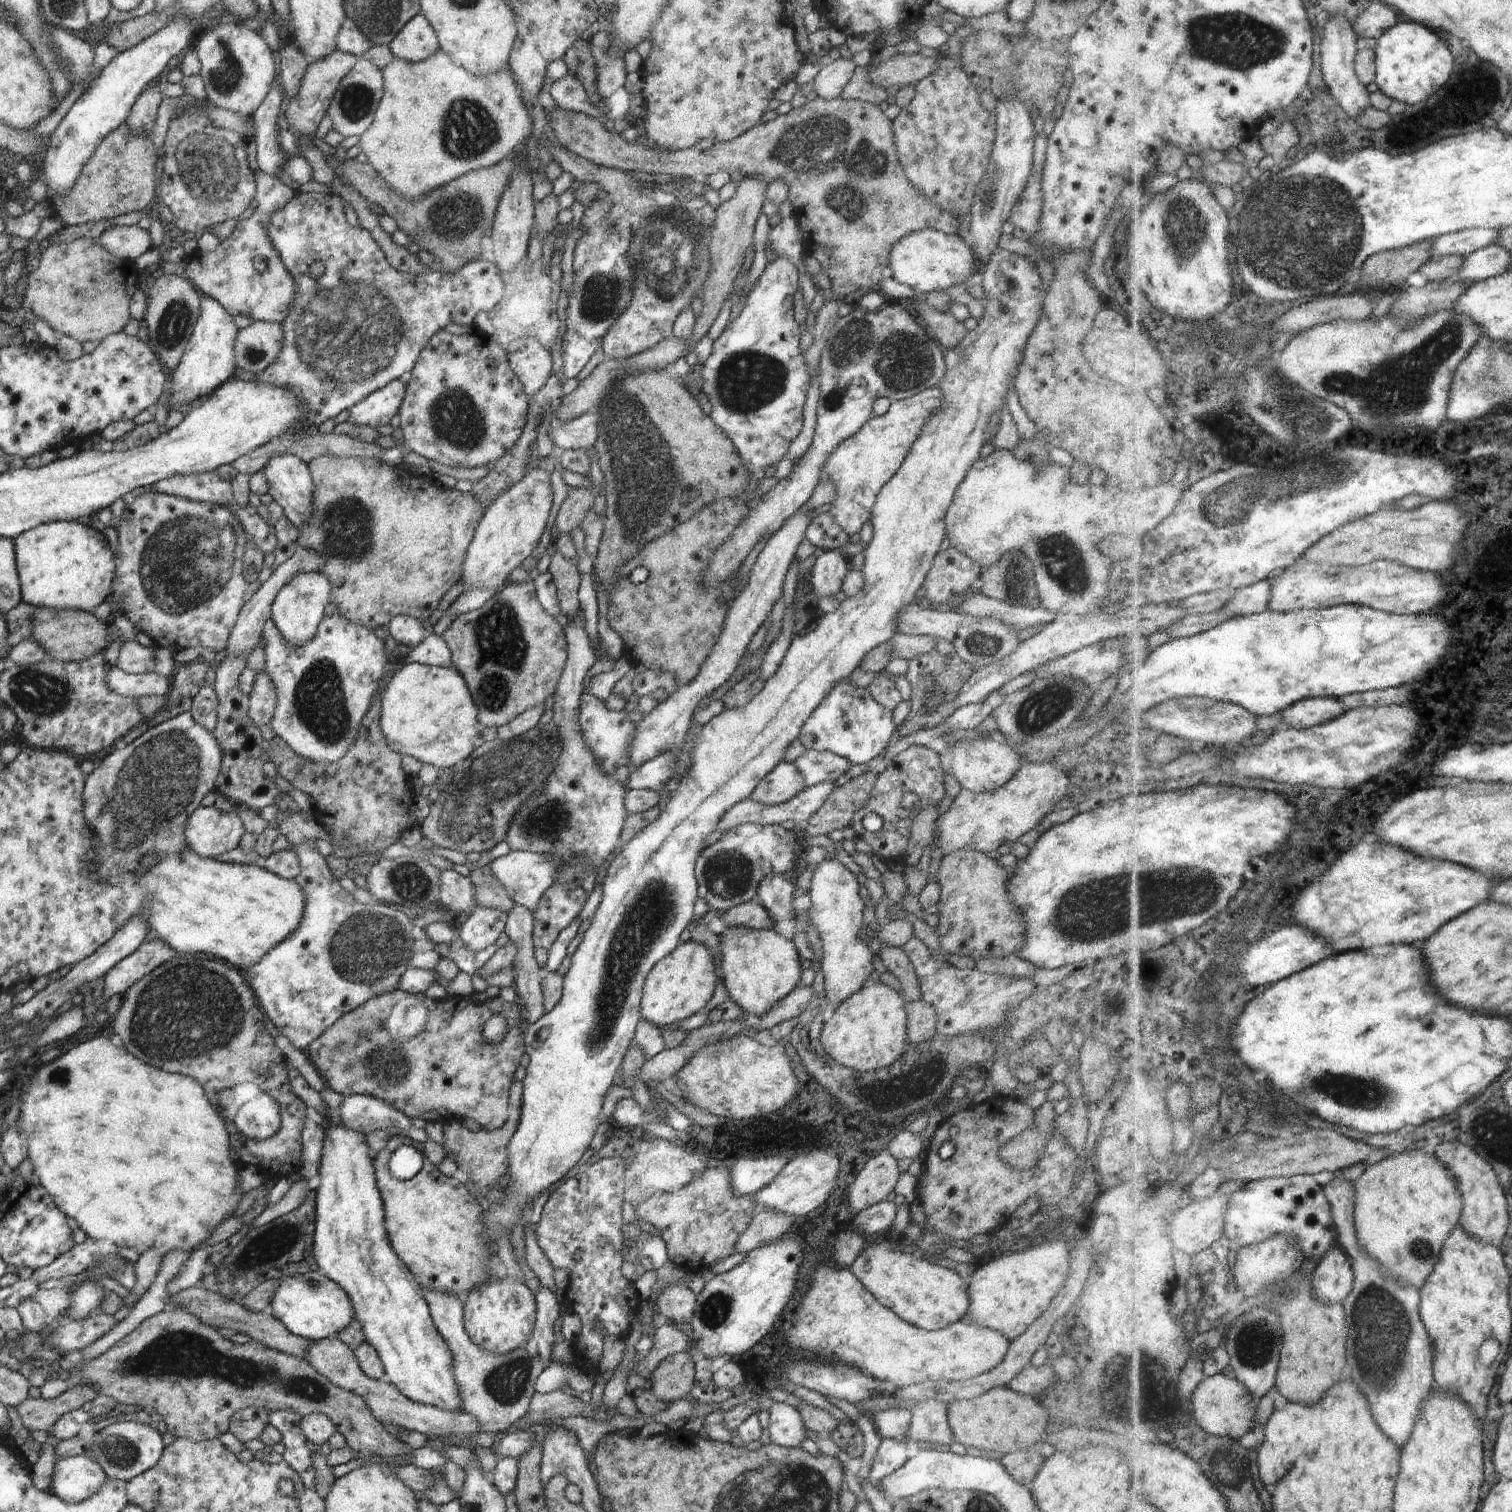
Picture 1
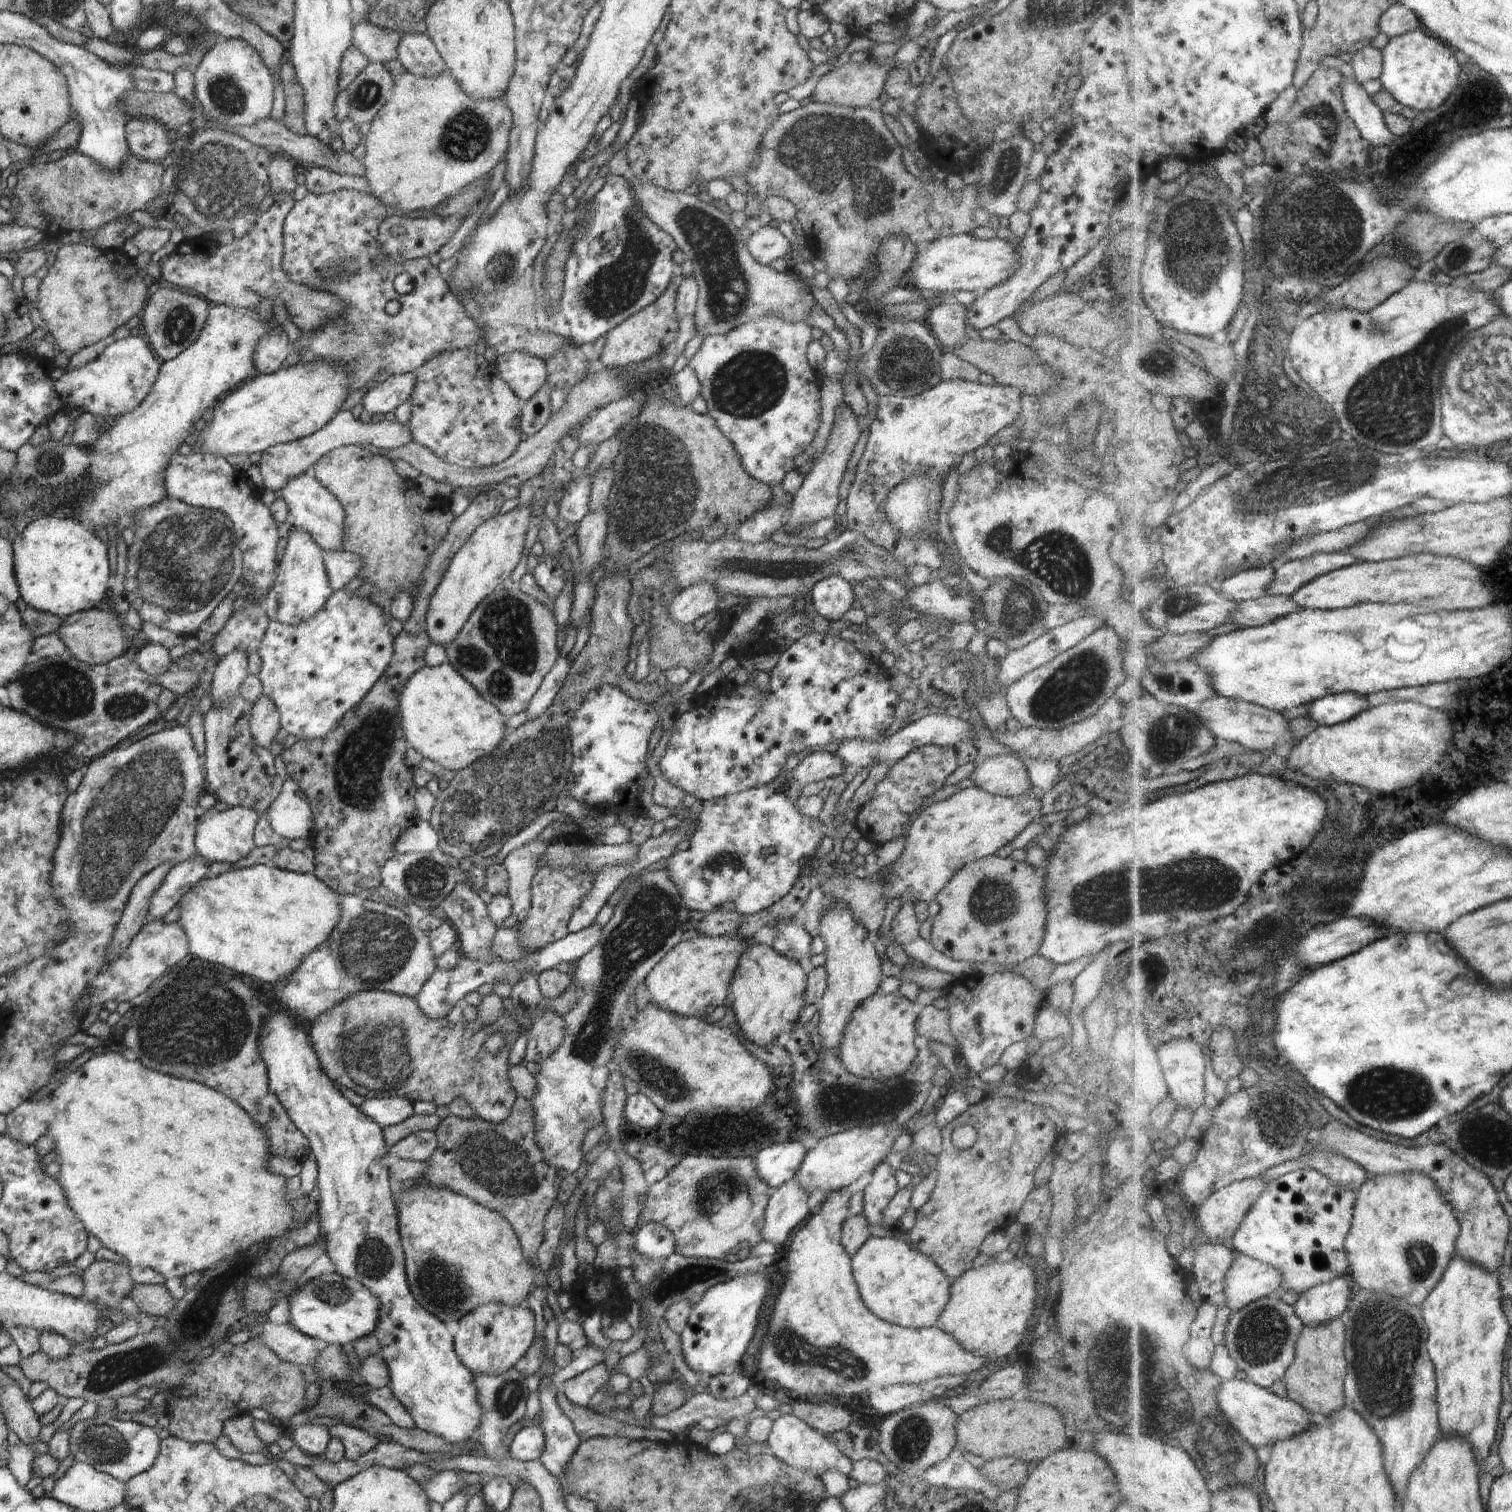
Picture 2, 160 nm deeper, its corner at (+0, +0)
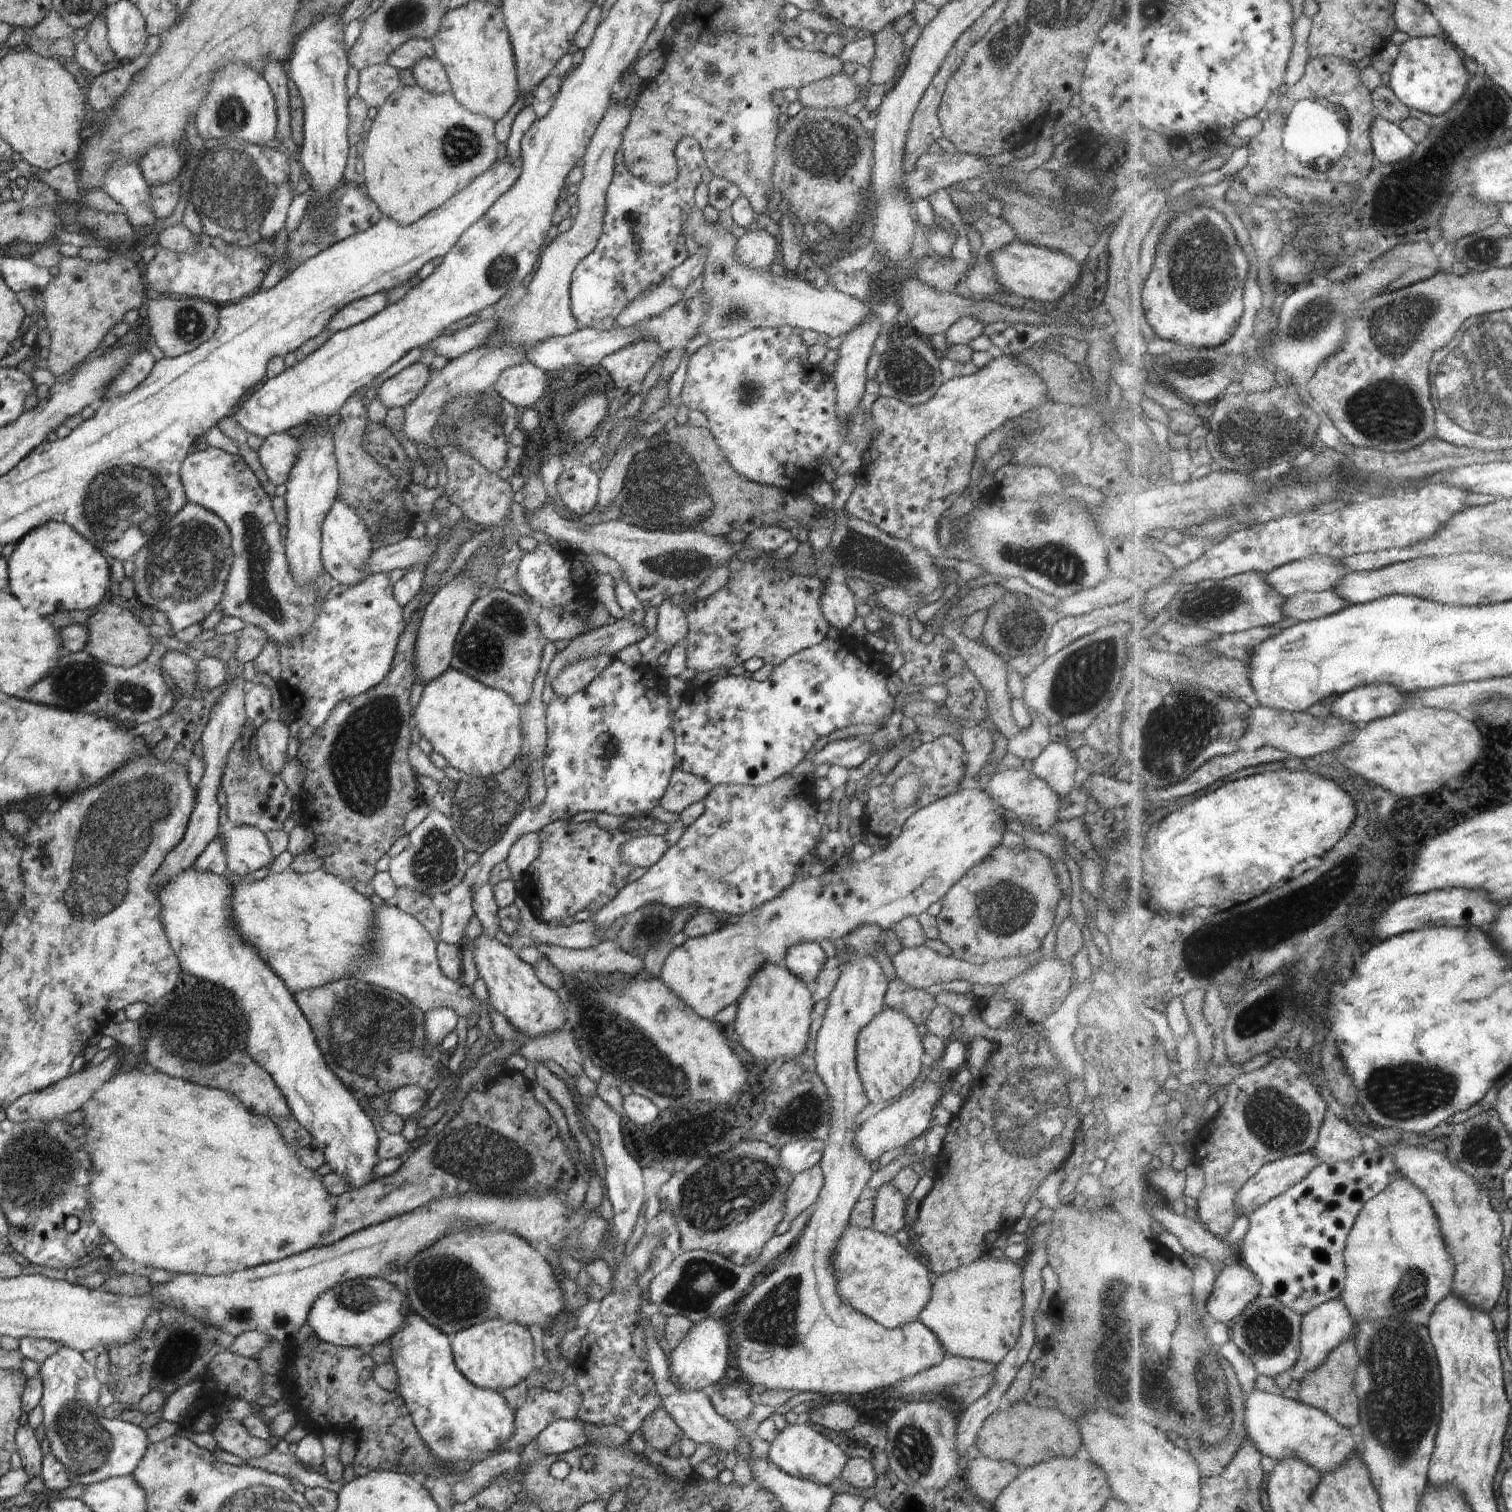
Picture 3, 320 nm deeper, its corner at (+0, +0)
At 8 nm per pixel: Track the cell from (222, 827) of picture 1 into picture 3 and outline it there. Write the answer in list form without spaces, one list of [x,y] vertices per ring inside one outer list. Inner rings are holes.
[[[227,825],[217,836],[224,846],[227,868],[238,876],[246,877],[275,860],[266,836],[258,828]]]

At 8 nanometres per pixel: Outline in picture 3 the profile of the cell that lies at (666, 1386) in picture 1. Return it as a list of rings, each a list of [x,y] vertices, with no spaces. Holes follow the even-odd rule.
[[[658,1406],[655,1412],[646,1416],[642,1422],[642,1436],[646,1444],[660,1451],[662,1454],[669,1450],[671,1444],[680,1443],[685,1438],[683,1431],[674,1423],[674,1420],[668,1415],[668,1412]]]

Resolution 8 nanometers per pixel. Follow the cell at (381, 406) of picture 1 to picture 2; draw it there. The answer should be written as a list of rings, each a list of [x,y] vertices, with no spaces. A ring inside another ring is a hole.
[[[406,373],[382,381],[362,396],[361,403],[364,410],[371,412],[372,416],[394,412],[412,395],[415,376],[416,373]]]

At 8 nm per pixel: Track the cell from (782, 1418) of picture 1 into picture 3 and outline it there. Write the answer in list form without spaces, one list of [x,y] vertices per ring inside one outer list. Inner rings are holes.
[[[788,1424],[771,1443],[768,1458],[772,1464],[789,1476],[823,1486],[840,1477],[850,1460],[834,1442],[822,1436],[811,1424]]]

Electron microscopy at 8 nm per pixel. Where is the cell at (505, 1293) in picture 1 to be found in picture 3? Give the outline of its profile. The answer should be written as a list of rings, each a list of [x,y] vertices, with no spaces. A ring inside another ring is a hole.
[[[492,1318],[482,1324],[453,1333],[450,1342],[456,1368],[464,1378],[480,1388],[499,1392],[506,1390],[528,1378],[528,1374],[535,1368],[532,1336],[530,1330],[524,1328],[524,1324]]]

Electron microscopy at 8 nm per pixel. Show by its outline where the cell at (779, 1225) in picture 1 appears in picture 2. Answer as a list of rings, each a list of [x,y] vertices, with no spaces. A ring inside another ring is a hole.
[[[795,1178],[784,1182],[778,1190],[769,1196],[764,1210],[764,1228],[762,1238],[779,1247],[800,1222],[809,1214],[808,1194],[800,1188]]]

